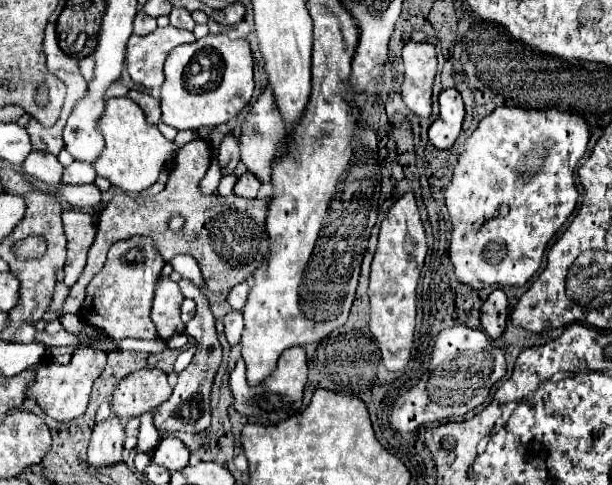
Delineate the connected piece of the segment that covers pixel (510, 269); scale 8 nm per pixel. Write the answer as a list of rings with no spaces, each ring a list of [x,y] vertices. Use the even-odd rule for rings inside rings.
[[[503,105],[481,119],[467,139],[453,167],[453,179],[445,189],[445,205],[453,223],[449,259],[459,283],[481,291],[489,285],[523,287],[533,277],[541,265],[547,243],[577,205],[579,193],[573,173],[579,159],[585,155],[591,133],[593,129],[581,115],[557,107],[523,109]],[[503,203],[509,207],[509,215],[497,213],[497,207]]]

